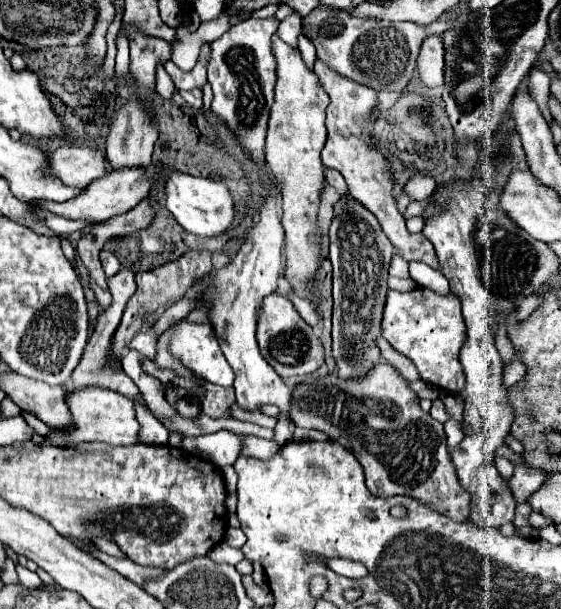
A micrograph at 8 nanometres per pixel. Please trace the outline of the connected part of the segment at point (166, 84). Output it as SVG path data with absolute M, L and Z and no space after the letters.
M159 65L157 67L157 91L159 91L159 95L171 97L173 95L173 89L175 89L175 85L173 85L171 77L165 73L165 67Z

